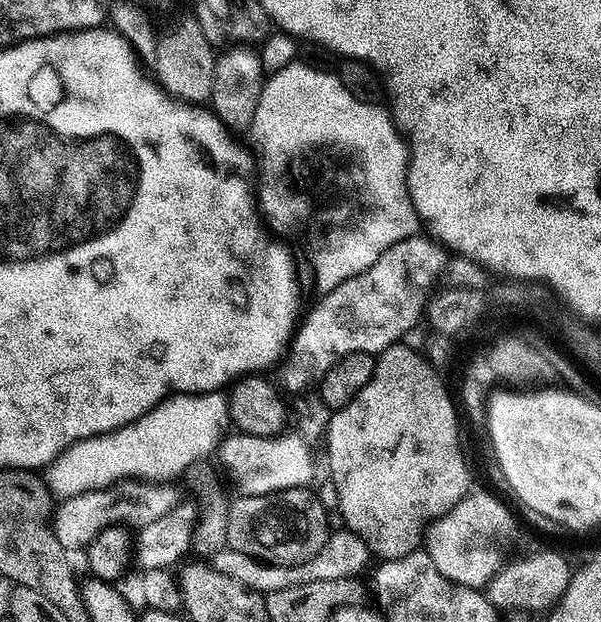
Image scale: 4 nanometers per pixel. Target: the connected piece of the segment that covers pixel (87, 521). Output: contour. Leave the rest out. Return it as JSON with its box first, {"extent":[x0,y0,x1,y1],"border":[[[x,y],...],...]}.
{"extent":[53,480,177,550],"border":[[[124,480],[109,488],[98,488],[95,492],[82,492],[80,496],[69,496],[63,504],[54,509],[53,527],[57,542],[68,550],[83,548],[92,543],[101,534],[101,530],[122,526],[128,530],[138,530],[165,518],[177,503],[172,485],[167,482],[144,482],[141,480]]]}

